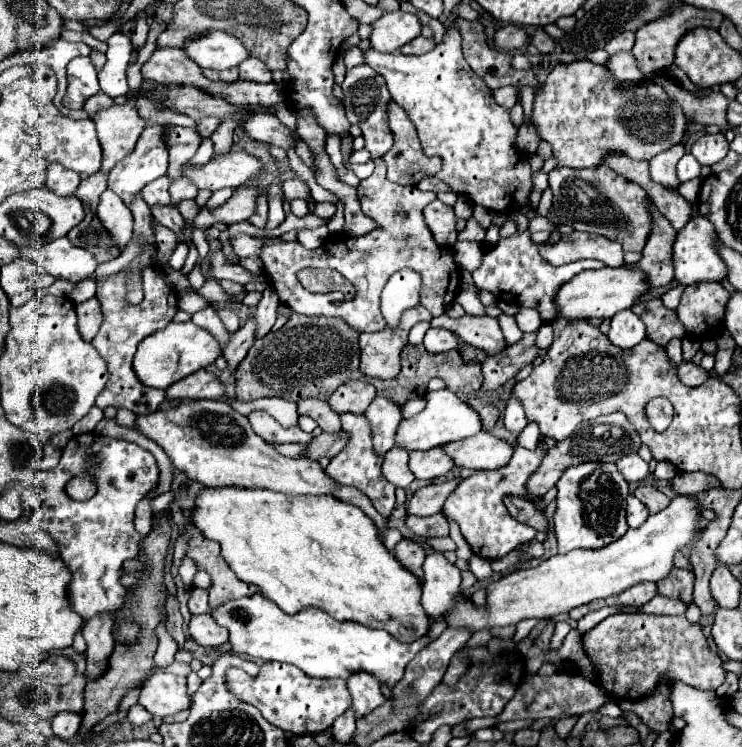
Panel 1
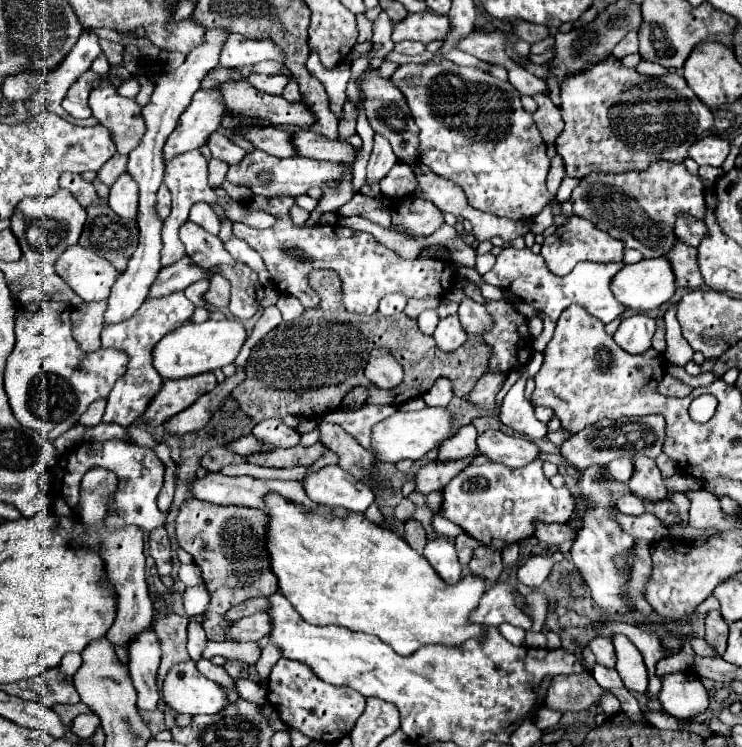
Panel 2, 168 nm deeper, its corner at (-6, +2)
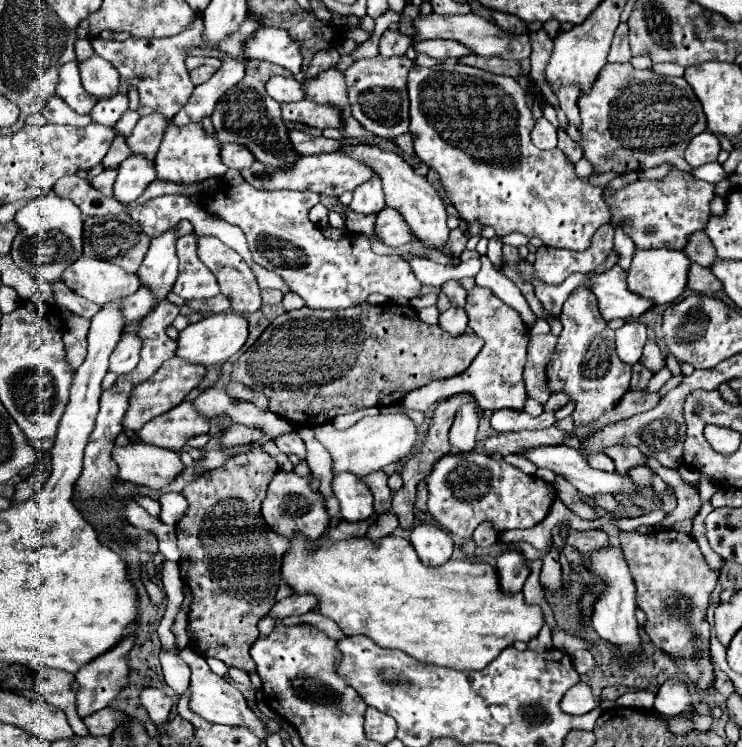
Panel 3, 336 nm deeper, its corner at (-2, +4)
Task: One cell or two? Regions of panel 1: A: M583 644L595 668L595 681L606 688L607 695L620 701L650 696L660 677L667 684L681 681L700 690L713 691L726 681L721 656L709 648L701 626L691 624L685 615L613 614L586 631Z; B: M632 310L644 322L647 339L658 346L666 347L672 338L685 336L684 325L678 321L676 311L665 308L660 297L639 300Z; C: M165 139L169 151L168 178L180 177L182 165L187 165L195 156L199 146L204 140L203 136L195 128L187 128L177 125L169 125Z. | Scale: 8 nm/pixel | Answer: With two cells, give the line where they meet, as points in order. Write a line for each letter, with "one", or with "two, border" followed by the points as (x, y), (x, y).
A: one
B: one
C: one

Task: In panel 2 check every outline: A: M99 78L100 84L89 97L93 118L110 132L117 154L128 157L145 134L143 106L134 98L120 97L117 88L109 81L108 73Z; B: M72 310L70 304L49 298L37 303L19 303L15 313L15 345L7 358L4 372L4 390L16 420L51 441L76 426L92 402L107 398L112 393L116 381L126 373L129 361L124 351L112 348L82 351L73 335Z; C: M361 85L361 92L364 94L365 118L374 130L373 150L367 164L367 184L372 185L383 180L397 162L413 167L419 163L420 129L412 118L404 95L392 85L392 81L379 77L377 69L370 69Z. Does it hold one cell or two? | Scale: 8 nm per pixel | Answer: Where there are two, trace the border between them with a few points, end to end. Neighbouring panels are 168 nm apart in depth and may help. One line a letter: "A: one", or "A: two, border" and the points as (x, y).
A: one
B: one
C: two, border (374, 133), (379, 133), (389, 143), (397, 161)

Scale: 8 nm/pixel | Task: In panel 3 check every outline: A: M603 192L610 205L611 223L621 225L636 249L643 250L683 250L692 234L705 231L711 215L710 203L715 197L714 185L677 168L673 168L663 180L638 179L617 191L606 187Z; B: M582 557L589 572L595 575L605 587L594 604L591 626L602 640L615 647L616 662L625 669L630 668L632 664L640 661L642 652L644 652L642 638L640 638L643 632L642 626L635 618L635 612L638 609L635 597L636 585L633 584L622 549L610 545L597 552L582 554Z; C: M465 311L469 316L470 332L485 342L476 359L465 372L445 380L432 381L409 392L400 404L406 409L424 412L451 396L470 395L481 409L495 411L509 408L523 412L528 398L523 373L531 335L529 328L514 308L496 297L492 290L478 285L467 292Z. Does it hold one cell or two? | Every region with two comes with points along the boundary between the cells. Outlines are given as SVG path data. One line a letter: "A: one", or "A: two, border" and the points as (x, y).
A: one
B: one
C: one

